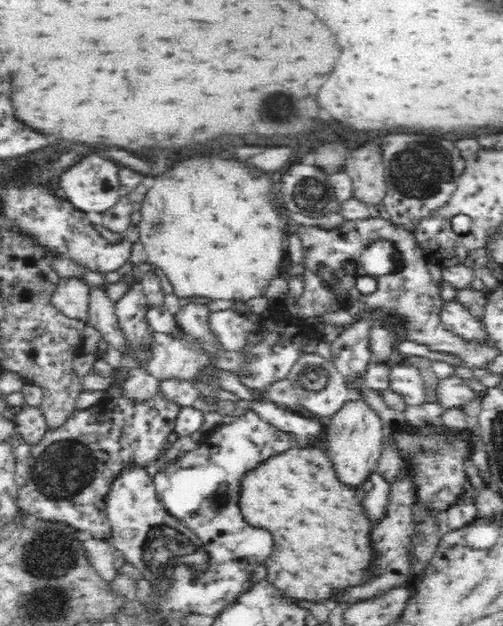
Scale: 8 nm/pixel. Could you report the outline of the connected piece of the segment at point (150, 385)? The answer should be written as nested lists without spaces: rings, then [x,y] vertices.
[[[128,362],[128,372],[121,393],[134,400],[149,400],[161,392],[158,389],[157,377],[147,372],[145,367]]]

